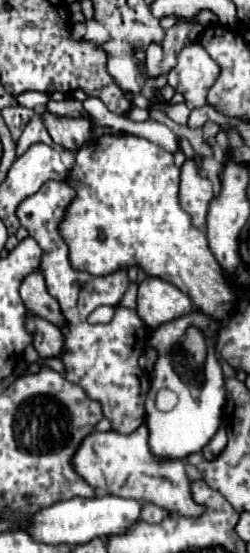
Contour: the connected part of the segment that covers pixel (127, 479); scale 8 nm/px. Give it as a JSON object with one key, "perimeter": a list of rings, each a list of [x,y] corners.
{"perimeter":[[[142,425],[136,433],[120,435],[116,431],[108,433],[90,433],[72,457],[74,471],[82,475],[84,481],[90,483],[94,489],[102,489],[104,485],[110,495],[120,495],[128,499],[142,499],[164,507],[168,511],[176,511],[186,517],[196,517],[204,509],[192,501],[190,495],[190,481],[184,471],[184,463],[178,459],[154,459],[148,447],[148,429]]]}

